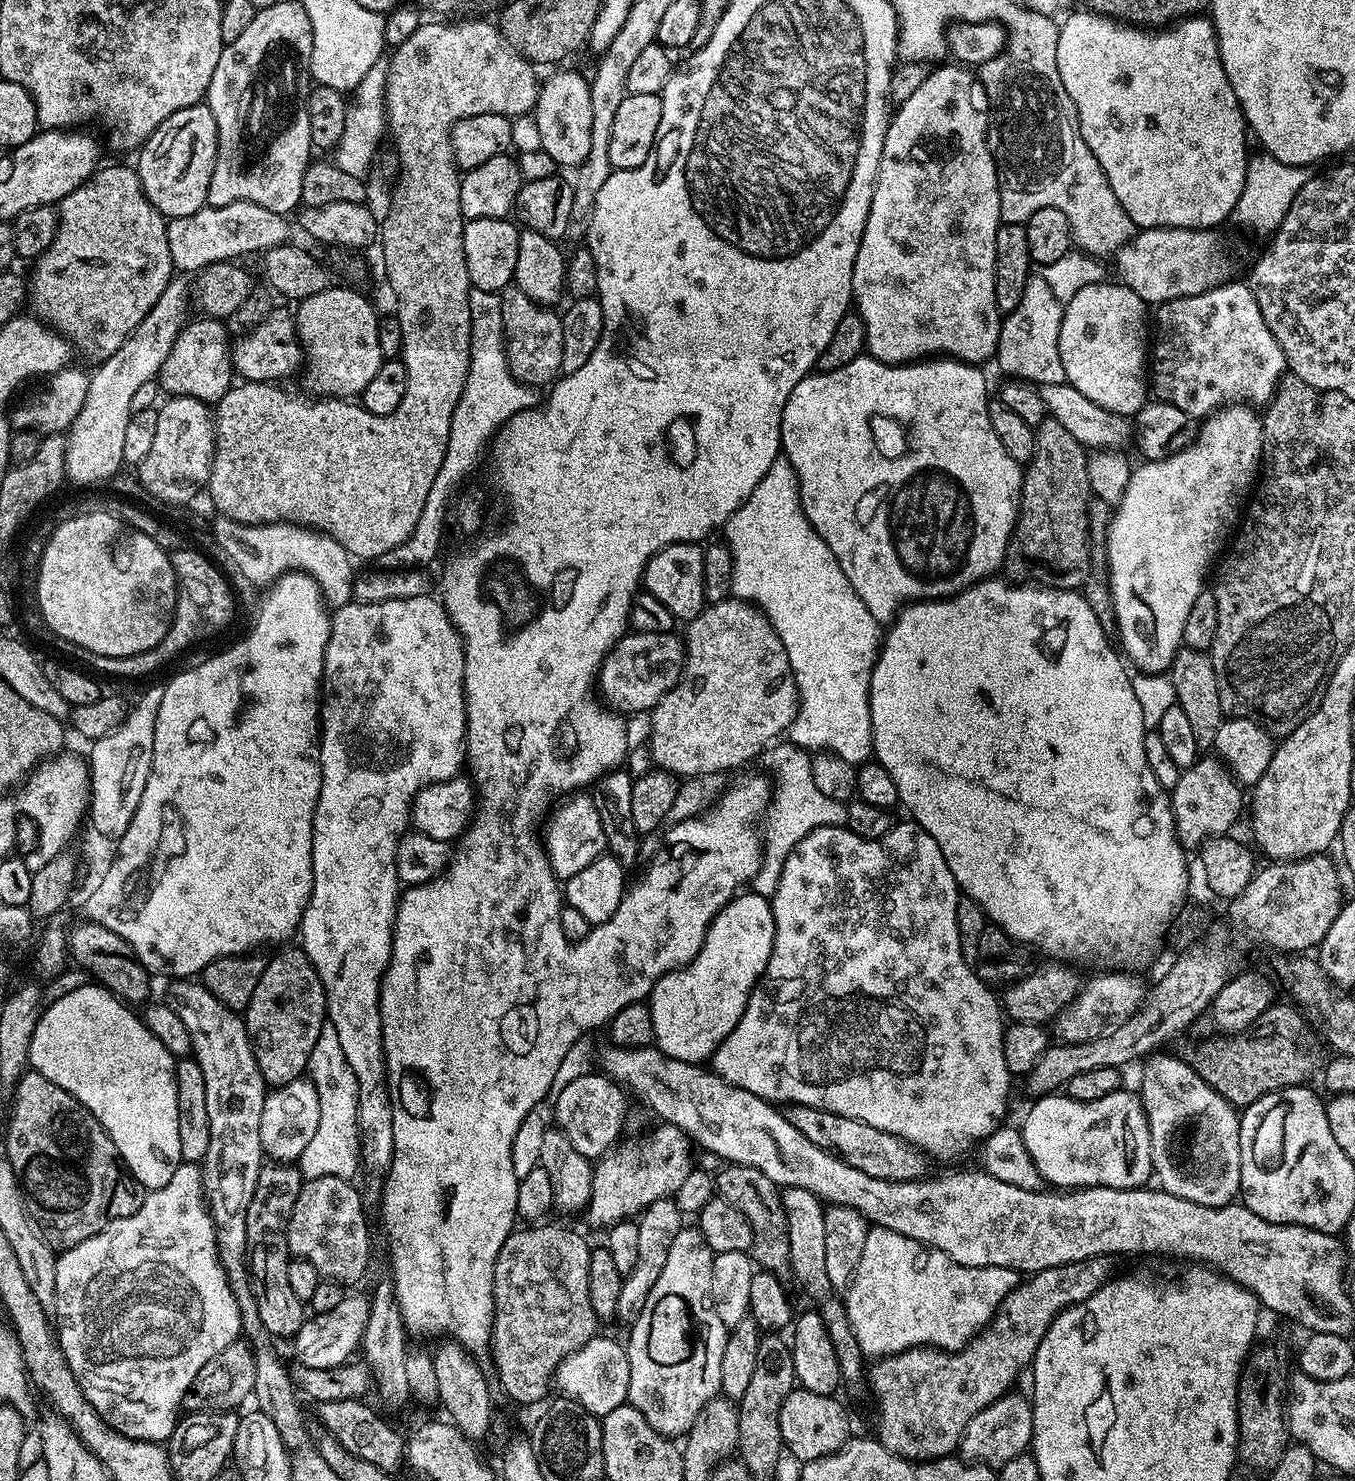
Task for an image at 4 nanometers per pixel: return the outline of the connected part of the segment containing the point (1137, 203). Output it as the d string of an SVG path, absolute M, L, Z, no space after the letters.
M1091 10L1076 11L1069 11L1058 24L1060 30L1056 43L1058 74L1062 78L1062 86L1066 86L1066 94L1070 94L1076 107L1076 121L1080 123L1082 138L1086 146L1090 146L1094 158L1098 158L1110 182L1110 190L1114 190L1114 198L1118 198L1126 214L1140 230L1146 228L1212 230L1220 226L1216 224L1222 223L1226 218L1228 220L1233 215L1236 203L1242 194L1250 149L1240 144L1240 124L1242 128L1240 103L1230 86L1230 78L1226 78L1226 70L1222 66L1222 58L1216 41L1216 27L1212 25L1211 19L1197 14L1179 21L1167 30L1145 30L1143 27L1129 26L1121 21L1113 20L1111 16L1102 16Z

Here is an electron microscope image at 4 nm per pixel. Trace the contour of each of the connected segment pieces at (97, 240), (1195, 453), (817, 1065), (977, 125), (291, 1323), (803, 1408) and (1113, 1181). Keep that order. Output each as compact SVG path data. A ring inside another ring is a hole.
M112 164L109 168L104 167L97 167L86 183L78 186L78 190L70 190L70 194L66 194L66 198L60 200L58 205L60 229L54 242L50 242L48 249L36 257L31 265L31 268L33 267L32 280L30 276L30 308L31 304L33 308L31 311L49 328L56 329L72 345L73 349L85 348L86 351L92 352L93 361L96 362L105 360L107 356L112 356L114 350L118 350L118 346L122 346L122 342L126 342L126 338L130 338L130 334L138 326L138 322L142 322L142 318L146 318L146 314L150 314L154 302L158 302L158 298L162 298L162 290L166 290L168 283L174 279L170 242L166 236L168 220L152 205L150 198L146 198L146 194L142 190L139 171L135 167L127 168L124 164Z
M1244 402L1227 405L1218 412L1203 421L1200 428L1200 437L1193 439L1187 448L1167 456L1164 460L1144 460L1137 463L1132 469L1132 477L1128 488L1122 494L1119 504L1115 505L1108 521L1108 537L1106 538L1106 550L1108 551L1108 577L1110 578L1110 590L1114 602L1114 614L1116 615L1116 631L1118 640L1124 643L1123 651L1128 651L1127 659L1137 664L1140 672L1162 672L1167 673L1172 666L1172 659L1180 651L1184 639L1182 629L1186 626L1186 618L1190 615L1190 606L1194 606L1194 598L1198 598L1200 592L1205 591L1204 575L1213 567L1214 561L1221 555L1220 543L1227 541L1233 535L1238 521L1242 516L1242 509L1249 499L1248 491L1253 491L1258 480L1258 473L1262 468L1262 457L1264 455L1264 426L1261 417L1255 407Z
M915 822L907 823L893 823L889 827L888 833L881 836L879 840L866 840L847 826L831 824L830 826L822 826L821 828L810 830L802 838L802 842L798 842L798 846L792 848L790 858L786 858L786 866L782 866L782 878L778 878L778 890L774 890L774 894L770 898L772 901L772 913L774 914L774 950L770 954L770 962L766 962L766 970L760 975L760 980L756 983L756 987L752 989L750 998L746 1002L746 1010L742 1014L738 1026L734 1026L734 1030L721 1042L716 1053L712 1055L710 1068L711 1071L721 1076L726 1082L730 1082L742 1090L750 1090L750 1094L754 1094L758 1098L767 1100L777 1106L801 1104L802 1106L821 1108L827 1112L833 1112L835 1116L845 1116L846 1118L861 1120L878 1130L882 1130L886 1134L894 1134L898 1138L902 1138L907 1144L912 1144L920 1149L929 1158L937 1156L940 1160L956 1160L959 1156L966 1155L971 1148L973 1151L981 1140L985 1140L987 1136L994 1134L996 1129L1005 1123L1004 1115L1008 1112L1008 1091L1011 1090L1012 1081L1014 1081L1013 1074L1008 1071L1007 1056L1004 1053L1006 1017L1002 1011L1002 1004L998 999L997 993L995 996L992 993L995 991L980 979L979 975L974 971L973 965L971 968L964 961L967 959L962 946L956 948L956 938L959 936L958 902L962 899L962 893L956 886L954 874L950 874L950 866L946 866L946 858L942 858L942 850L938 846L938 842L934 842L934 838L930 838L930 834L917 826Z
M948 63L933 67L928 73L926 82L922 82L922 86L918 86L918 90L914 90L914 94L906 98L906 102L898 105L894 115L889 119L886 138L882 146L882 158L878 166L878 178L874 186L874 198L870 202L870 214L866 218L866 230L862 230L858 258L854 258L852 299L855 311L859 312L866 326L866 352L867 355L873 356L875 360L881 360L884 364L910 364L925 358L941 356L980 366L983 365L983 360L991 361L995 357L996 343L1000 337L1002 313L996 304L996 291L994 290L996 281L994 238L998 238L998 230L1002 221L996 163L988 148L988 121L990 119L988 95L980 85L979 79L973 73L972 76L968 73L971 71L967 67Z
M279 1162L265 1163L258 1174L254 1198L250 1198L250 1210L246 1210L250 1274L259 1285L256 1292L258 1314L264 1328L274 1338L295 1337L306 1319L305 1301L291 1289L288 1278L289 1262L292 1259L288 1246L288 1219L294 1210L294 1202L298 1202L304 1182L305 1177L300 1175L299 1167Z
M799 1386L793 1388L778 1414L778 1426L782 1426L782 1442L787 1455L789 1452L799 1462L807 1462L826 1458L848 1443L853 1435L852 1424L848 1421L847 1410L836 1399L835 1395L814 1394Z
M1121 1090L1106 1098L1094 1098L1094 1102L1081 1104L1067 1094L1049 1094L1035 1101L1022 1123L1024 1145L1040 1171L1041 1181L1060 1190L1082 1188L1143 1188L1153 1179L1152 1135L1144 1101L1135 1091Z

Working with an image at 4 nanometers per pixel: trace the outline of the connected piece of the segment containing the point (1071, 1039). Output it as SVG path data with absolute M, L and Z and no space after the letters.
M1112 970L1104 975L1108 976L1096 976L1089 984L1087 981L1076 993L1071 1004L1058 1013L1054 1021L1057 1041L1065 1044L1088 1042L1122 1026L1122 1022L1126 1022L1140 1011L1140 1005L1146 995L1146 984L1144 988L1143 982L1136 977L1139 975L1129 974L1124 970Z

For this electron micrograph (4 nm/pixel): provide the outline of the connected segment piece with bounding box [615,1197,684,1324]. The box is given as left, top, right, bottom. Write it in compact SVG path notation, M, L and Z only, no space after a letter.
M671 1197L656 1200L651 1207L645 1208L640 1214L637 1221L639 1228L638 1259L635 1268L623 1277L615 1315L617 1321L632 1324L640 1317L650 1290L654 1288L654 1283L662 1274L663 1267L666 1266L667 1255L670 1254L670 1245L684 1227L682 1219L684 1219L684 1214L677 1206L675 1199Z

